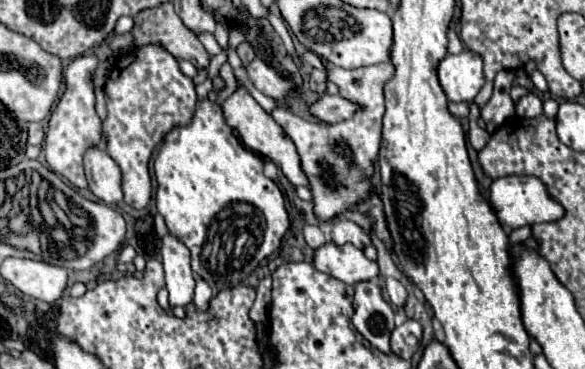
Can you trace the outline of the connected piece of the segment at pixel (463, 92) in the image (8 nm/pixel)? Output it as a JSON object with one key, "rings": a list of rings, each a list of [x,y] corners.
{"rings":[[[465,50],[457,56],[447,54],[439,62],[439,82],[451,102],[473,102],[483,86],[483,60],[481,60],[481,56],[471,50]]]}

